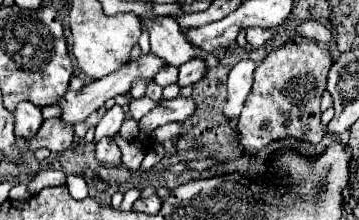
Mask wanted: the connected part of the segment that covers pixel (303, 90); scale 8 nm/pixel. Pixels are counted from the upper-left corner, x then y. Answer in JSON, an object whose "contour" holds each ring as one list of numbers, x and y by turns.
{"contour":[[295,38,295,42,275,48,255,70,253,90,237,120,237,132,245,156,257,156,267,144,285,138,297,138,317,144,325,136,321,124,319,102,327,86,327,72,333,60,331,54,315,40]]}

